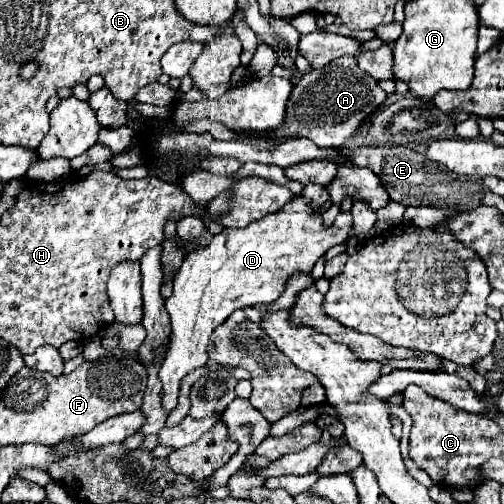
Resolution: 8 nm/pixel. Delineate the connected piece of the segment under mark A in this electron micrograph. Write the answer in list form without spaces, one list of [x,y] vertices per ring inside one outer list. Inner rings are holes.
[[[340,57],[334,59],[332,63],[326,63],[322,69],[312,69],[302,77],[302,81],[292,89],[292,95],[288,99],[288,127],[284,131],[276,131],[274,137],[308,137],[320,147],[338,147],[348,143],[350,135],[360,127],[364,117],[372,113],[376,107],[382,105],[386,93],[378,87],[376,79],[370,75],[364,75],[356,67],[356,57]]]

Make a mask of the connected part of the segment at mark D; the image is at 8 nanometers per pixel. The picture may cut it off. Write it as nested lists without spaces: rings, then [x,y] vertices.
[[[294,197],[284,205],[284,209],[242,229],[226,227],[222,233],[212,237],[210,245],[198,247],[192,255],[186,255],[174,277],[174,291],[166,299],[172,339],[158,371],[158,379],[162,381],[160,399],[166,413],[176,409],[180,383],[186,373],[208,361],[206,349],[216,325],[224,323],[228,315],[240,307],[276,301],[290,275],[310,273],[320,255],[324,255],[330,247],[348,241],[352,227],[350,213],[340,213],[328,229],[322,227],[322,219],[314,219],[312,213],[314,209],[304,197]]]

